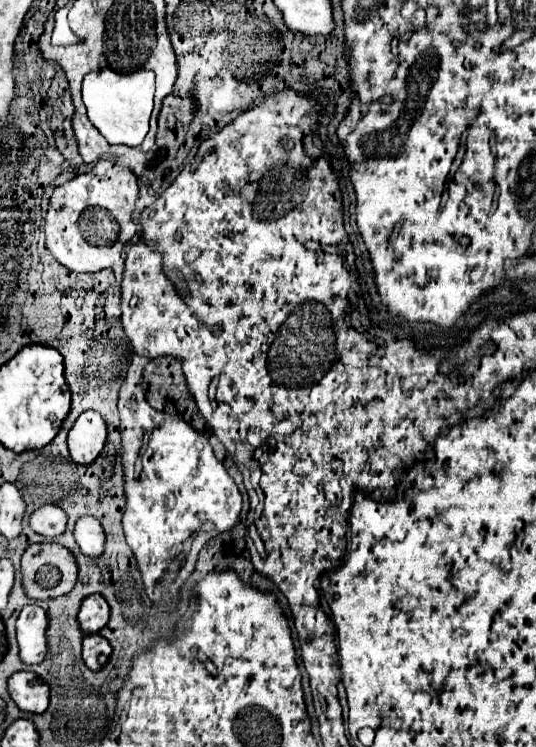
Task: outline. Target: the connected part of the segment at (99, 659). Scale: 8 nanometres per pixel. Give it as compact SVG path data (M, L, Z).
M87 635L83 639L83 659L91 671L99 671L111 657L111 645L101 635Z

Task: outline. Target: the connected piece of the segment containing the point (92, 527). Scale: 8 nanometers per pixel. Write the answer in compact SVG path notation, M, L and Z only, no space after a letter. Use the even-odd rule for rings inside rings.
M81 517L75 525L75 541L89 557L99 557L105 551L105 531L95 517Z

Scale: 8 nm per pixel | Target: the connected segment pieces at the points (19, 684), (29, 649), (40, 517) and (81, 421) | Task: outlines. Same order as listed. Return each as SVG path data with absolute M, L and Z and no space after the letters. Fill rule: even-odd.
M21 671L9 679L11 699L21 711L43 713L49 707L49 687L35 673Z
M39 605L23 607L17 619L17 641L21 661L27 665L41 663L47 655L47 611Z
M43 505L31 515L29 525L39 535L57 537L57 535L63 535L67 529L67 513L57 505Z
M85 411L69 431L69 453L75 463L93 463L107 441L107 425L97 411Z

